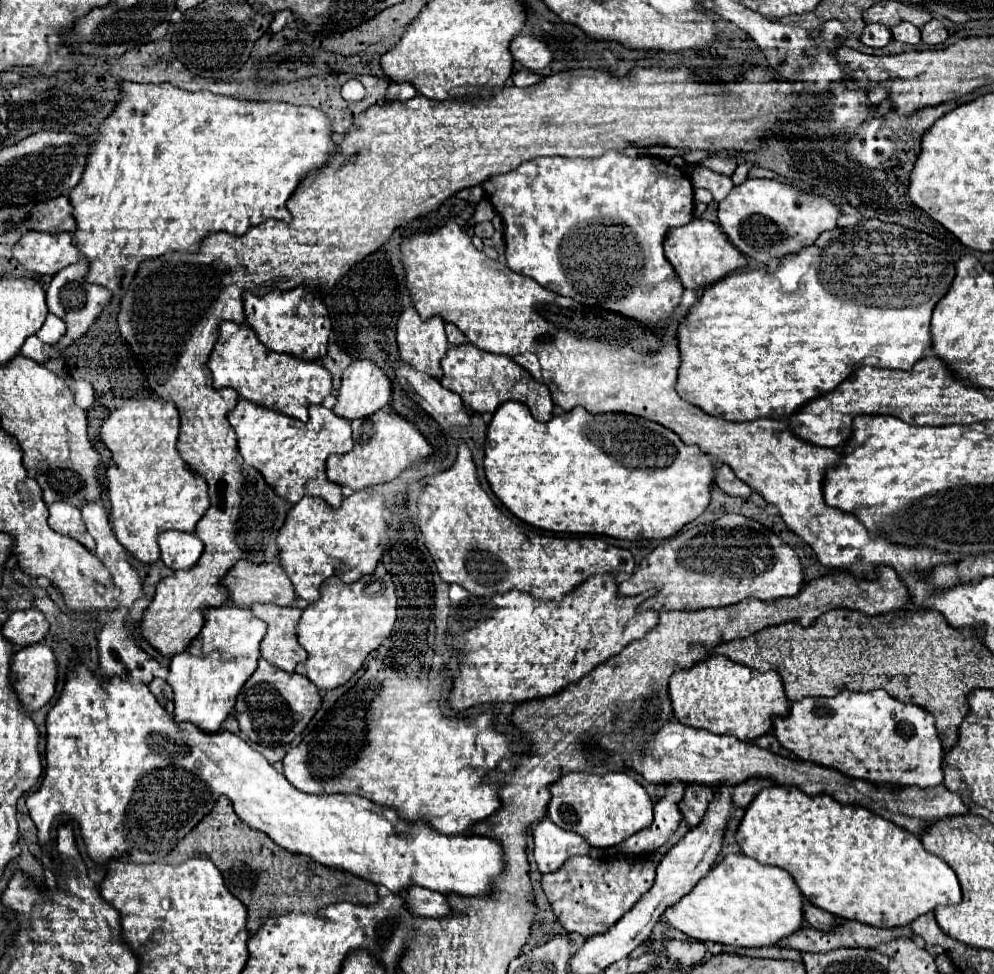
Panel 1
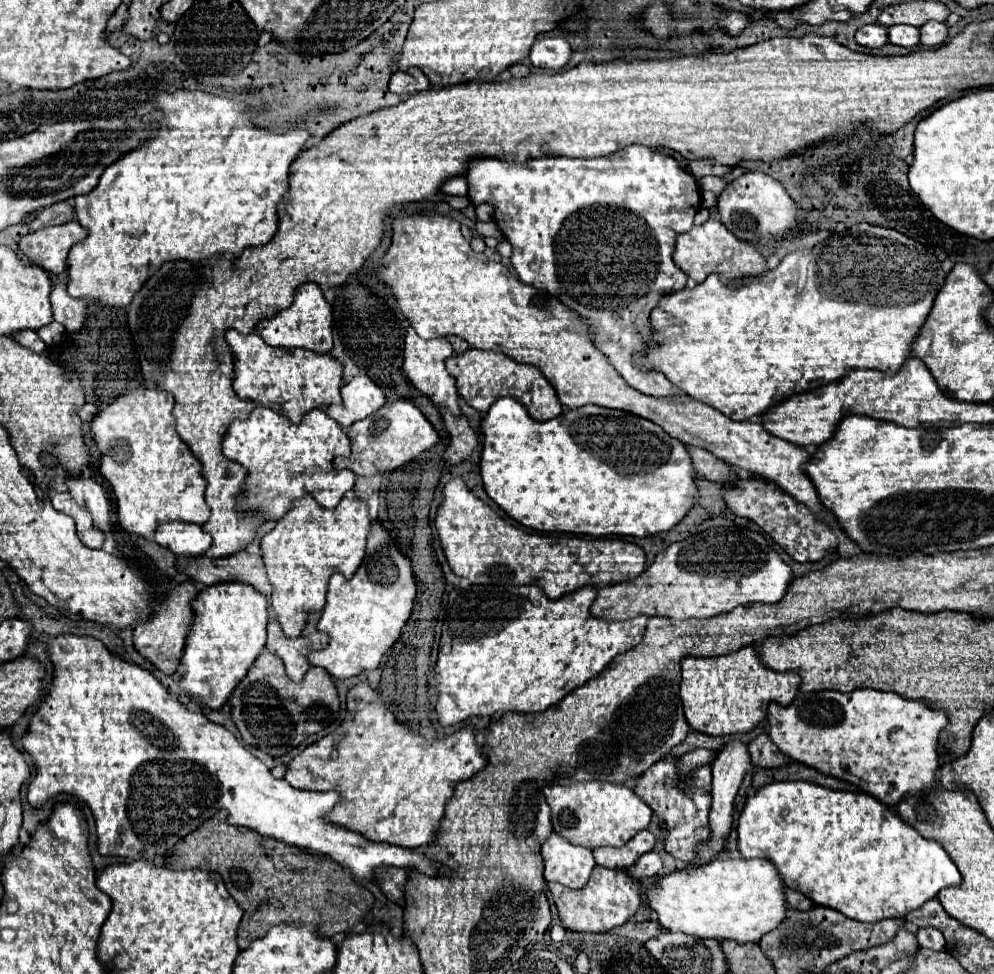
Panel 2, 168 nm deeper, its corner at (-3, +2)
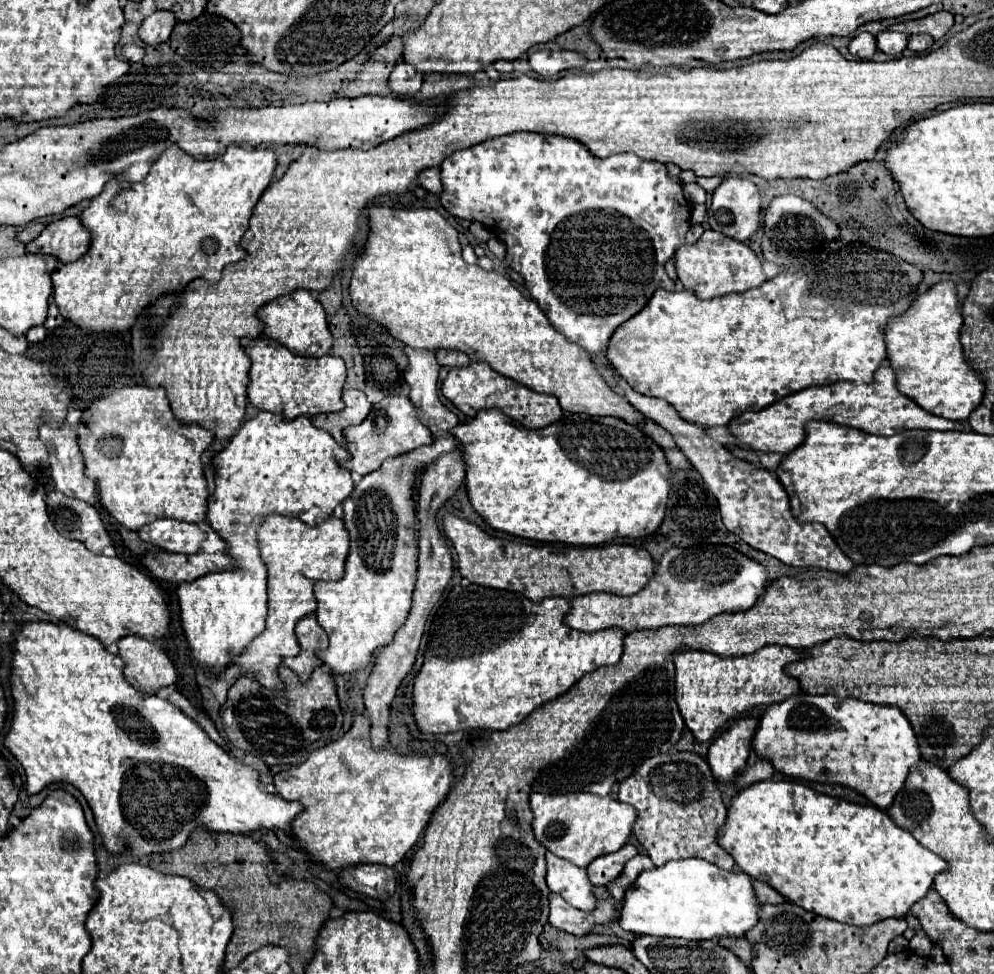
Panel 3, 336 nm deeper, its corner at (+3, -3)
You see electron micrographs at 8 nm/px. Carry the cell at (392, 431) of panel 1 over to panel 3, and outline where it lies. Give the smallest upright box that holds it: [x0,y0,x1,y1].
[345,395,433,475]

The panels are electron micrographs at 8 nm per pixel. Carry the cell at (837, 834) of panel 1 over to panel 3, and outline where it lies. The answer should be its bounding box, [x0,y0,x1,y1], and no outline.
[719,779,947,927]

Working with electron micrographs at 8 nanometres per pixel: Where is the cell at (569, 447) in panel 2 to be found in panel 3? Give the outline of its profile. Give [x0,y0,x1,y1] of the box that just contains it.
[451,409,671,545]

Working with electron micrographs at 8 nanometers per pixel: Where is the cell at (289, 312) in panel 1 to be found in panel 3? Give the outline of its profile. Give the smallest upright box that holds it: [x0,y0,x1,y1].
[259,289,333,357]

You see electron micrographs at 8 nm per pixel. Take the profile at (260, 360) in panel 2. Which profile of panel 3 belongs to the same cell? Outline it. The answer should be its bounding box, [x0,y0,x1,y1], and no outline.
[241,339,345,419]

